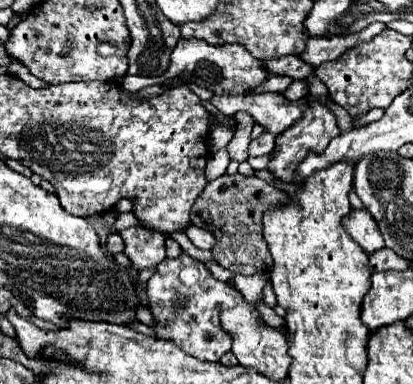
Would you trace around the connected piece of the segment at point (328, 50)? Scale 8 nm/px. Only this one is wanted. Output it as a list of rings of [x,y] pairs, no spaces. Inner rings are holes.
[[[376,22],[370,24],[366,30],[360,30],[358,34],[338,34],[338,38],[310,38],[306,42],[304,52],[300,54],[300,58],[304,62],[310,62],[310,66],[314,66],[314,70],[328,60],[336,60],[338,56],[342,56],[346,50],[350,50],[360,42],[370,42],[370,38],[374,38],[376,34],[380,34],[386,26]]]

